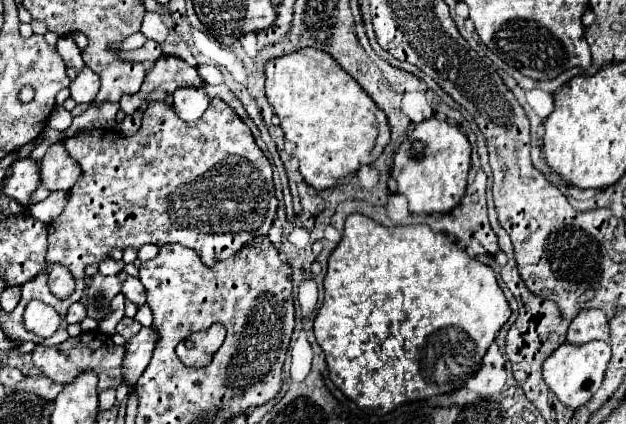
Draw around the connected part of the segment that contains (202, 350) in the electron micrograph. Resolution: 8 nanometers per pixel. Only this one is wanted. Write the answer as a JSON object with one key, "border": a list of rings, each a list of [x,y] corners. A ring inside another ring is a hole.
{"border":[[[213,323],[203,333],[189,335],[179,347],[177,355],[184,365],[191,367],[205,367],[211,361],[211,355],[223,345],[225,339],[225,327],[221,323]]]}

